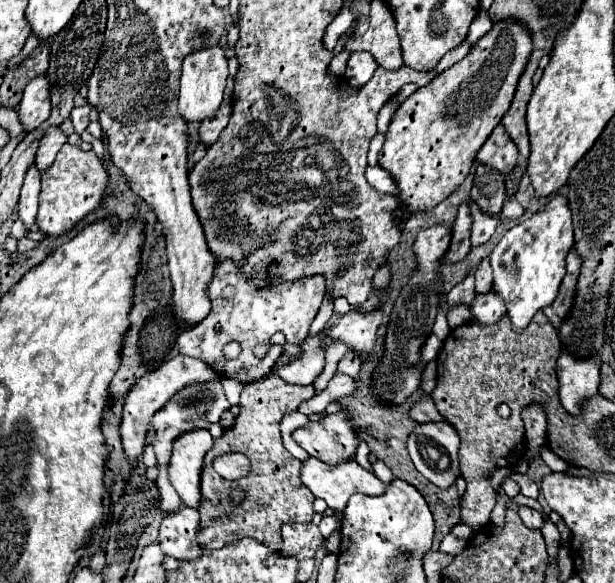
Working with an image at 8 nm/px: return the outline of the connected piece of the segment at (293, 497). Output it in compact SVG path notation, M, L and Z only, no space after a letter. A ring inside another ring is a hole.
M269 374L263 380L245 384L241 392L241 414L235 420L235 426L225 430L223 438L215 440L215 448L205 458L203 478L201 478L201 490L203 490L203 502L199 508L201 514L201 530L199 530L199 542L205 548L221 548L231 544L237 538L253 538L271 550L279 550L281 546L281 526L287 522L311 522L313 518L313 494L311 490L301 482L299 470L301 462L293 458L281 444L279 434L279 422L281 418L297 410L303 400L309 400L315 396L313 386L297 386L289 384L277 374ZM239 452L245 454L251 460L249 476L239 480L225 480L213 470L215 456ZM241 486L247 490L247 498L241 506L233 506L229 502L229 490Z

